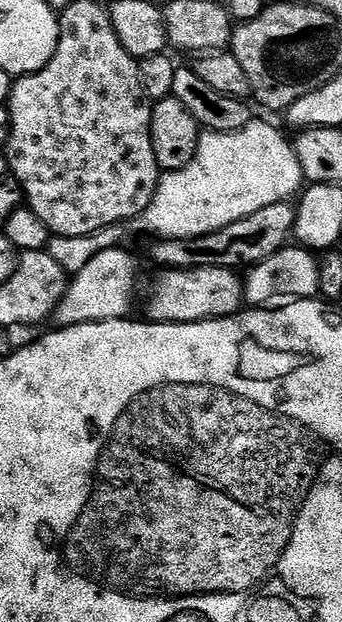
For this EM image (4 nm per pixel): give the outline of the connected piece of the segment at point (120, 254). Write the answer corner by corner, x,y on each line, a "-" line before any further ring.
117,246
102,250
80,272
71,277
68,288
64,292
62,302
56,306
55,323
62,328
69,328
75,324
93,324
103,320
123,320
129,315
132,308
132,299
136,296
136,260
128,252
123,252
123,247

